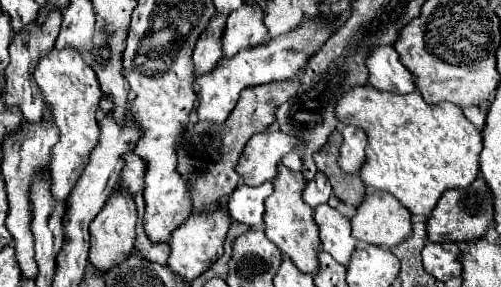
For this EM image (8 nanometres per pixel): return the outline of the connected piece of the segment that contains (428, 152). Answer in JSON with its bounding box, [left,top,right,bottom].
[335,85,483,217]

